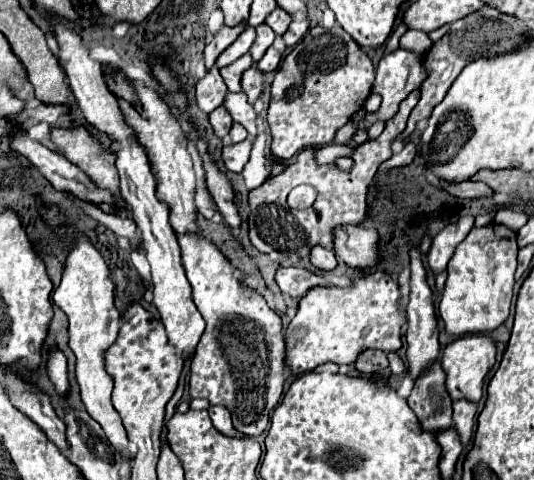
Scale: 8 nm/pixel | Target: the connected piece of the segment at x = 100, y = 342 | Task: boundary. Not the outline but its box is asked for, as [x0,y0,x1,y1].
[52,237,132,461]

